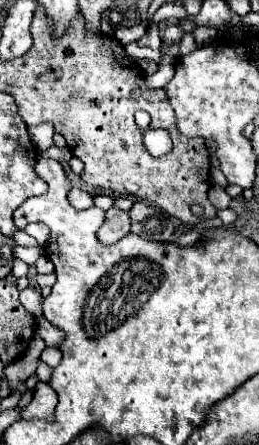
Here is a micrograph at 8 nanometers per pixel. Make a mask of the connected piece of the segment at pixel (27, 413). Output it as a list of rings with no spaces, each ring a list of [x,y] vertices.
[[[37,382],[33,400],[21,410],[21,418],[43,418],[53,420],[53,410],[57,406],[57,392],[47,382]]]

